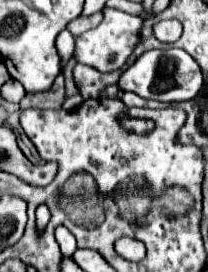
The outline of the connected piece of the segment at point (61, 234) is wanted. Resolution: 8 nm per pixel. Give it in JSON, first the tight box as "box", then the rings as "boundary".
{"box":[55,226,77,256],"boundary":[[[59,226],[59,228],[55,230],[55,238],[57,238],[59,246],[61,246],[61,252],[63,252],[63,256],[71,256],[71,254],[77,250],[75,238],[73,238],[73,234],[71,234],[67,228]]]}

